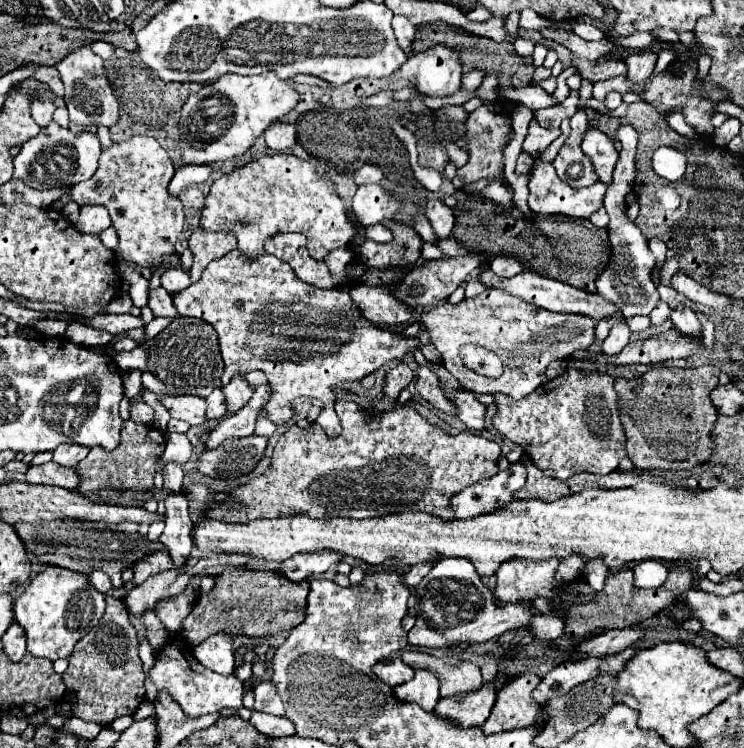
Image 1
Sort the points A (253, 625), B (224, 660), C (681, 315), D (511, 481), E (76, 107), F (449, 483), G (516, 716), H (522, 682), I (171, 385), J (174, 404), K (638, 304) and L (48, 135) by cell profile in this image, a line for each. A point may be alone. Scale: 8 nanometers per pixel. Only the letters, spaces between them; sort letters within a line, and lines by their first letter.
A
B
C
D
E
F
G H
I
J
K
L

